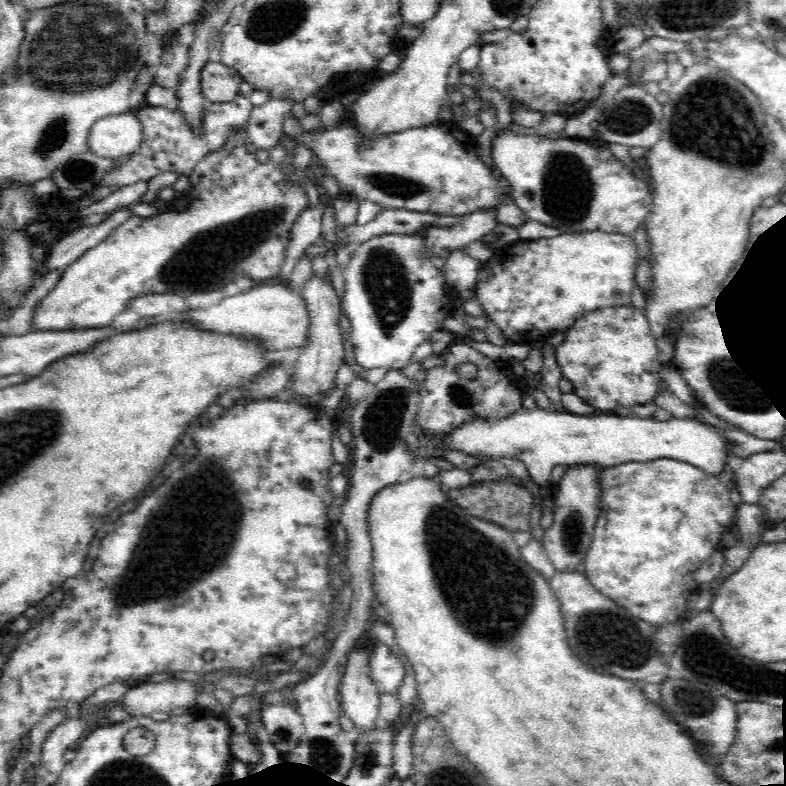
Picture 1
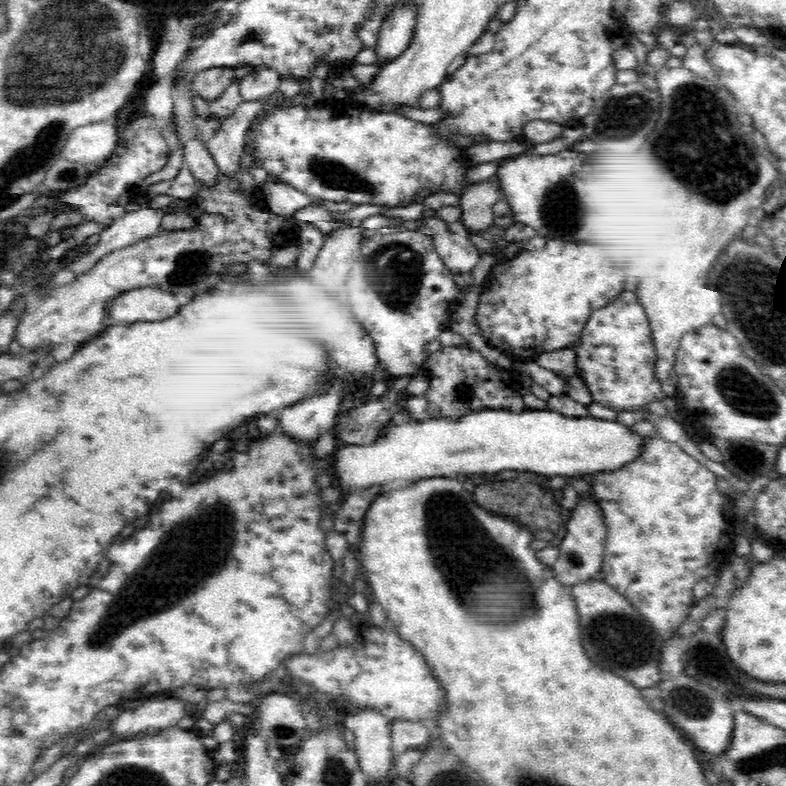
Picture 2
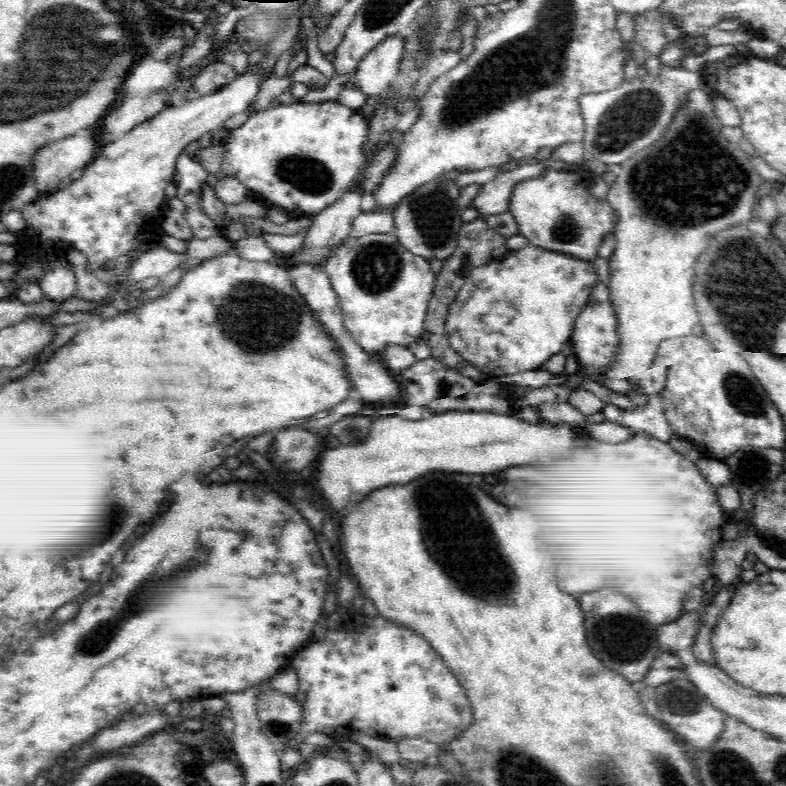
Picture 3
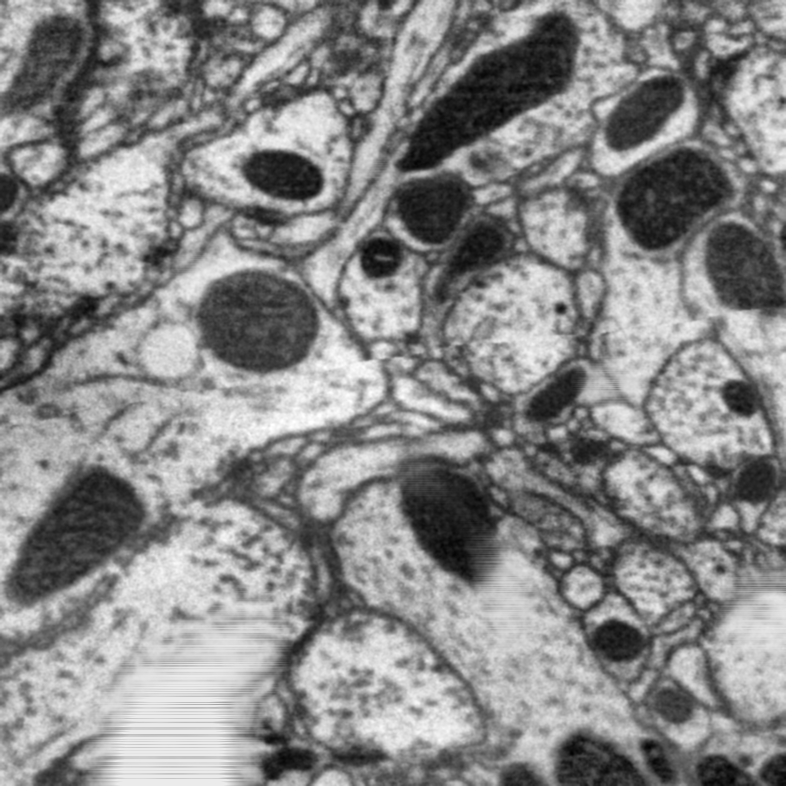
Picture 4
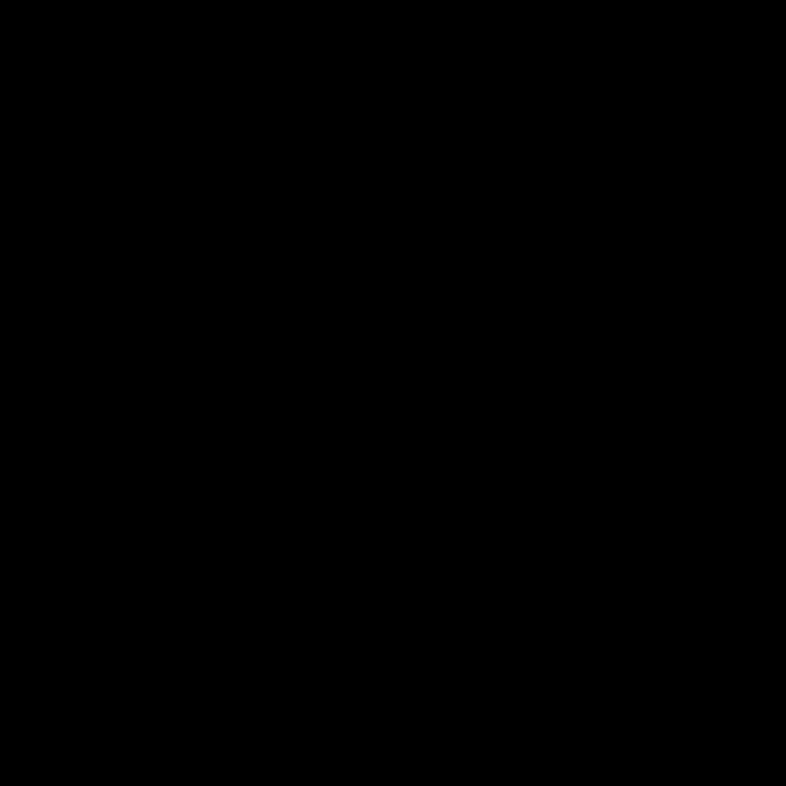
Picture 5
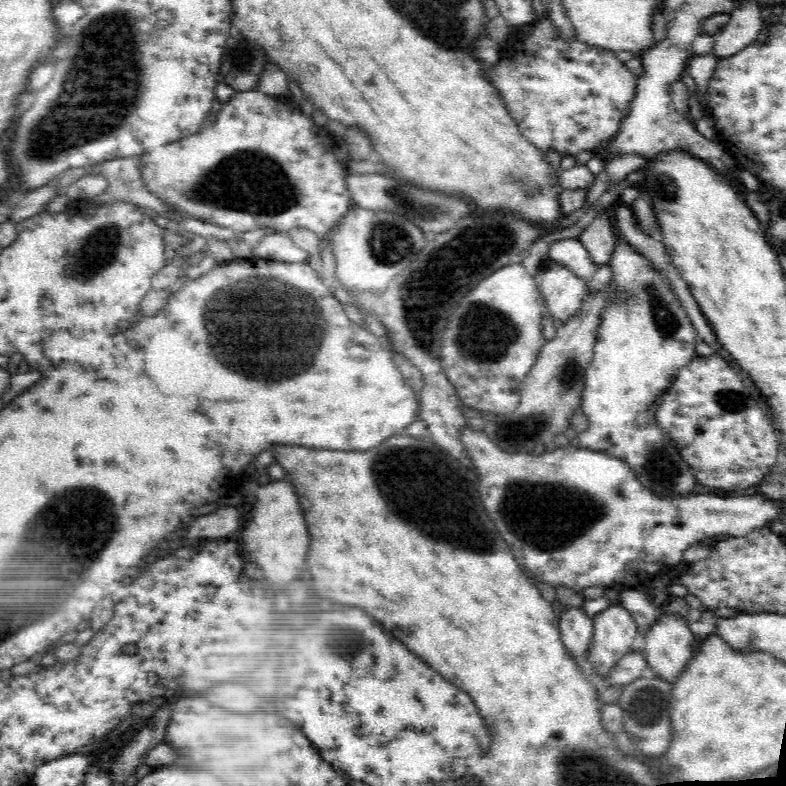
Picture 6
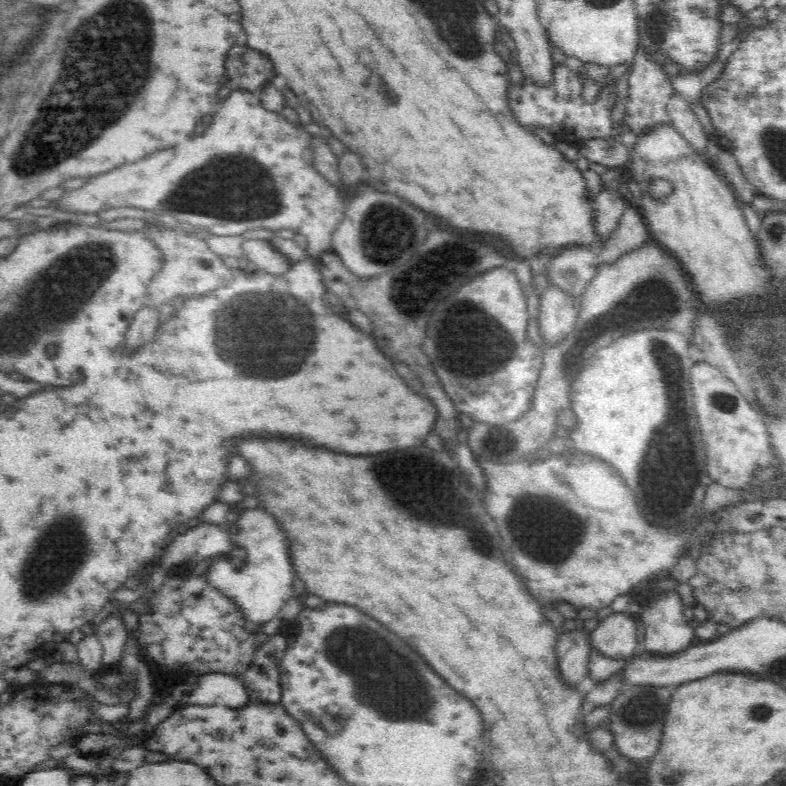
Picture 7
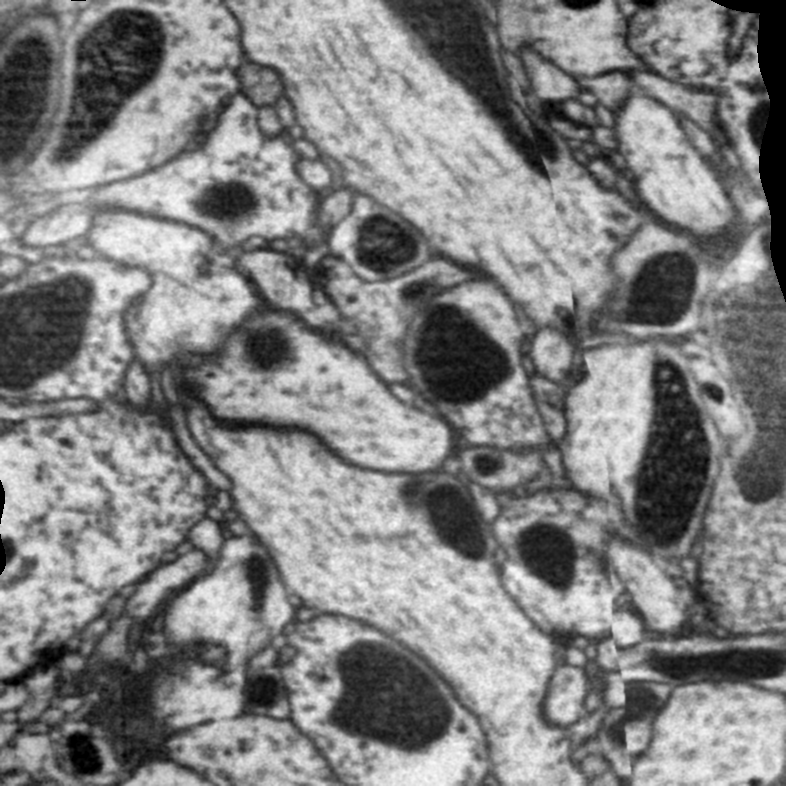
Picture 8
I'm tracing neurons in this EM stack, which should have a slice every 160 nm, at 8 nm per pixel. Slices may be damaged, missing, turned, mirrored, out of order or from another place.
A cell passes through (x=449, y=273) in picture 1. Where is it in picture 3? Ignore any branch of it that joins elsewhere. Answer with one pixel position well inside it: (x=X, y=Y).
(x=428, y=223)

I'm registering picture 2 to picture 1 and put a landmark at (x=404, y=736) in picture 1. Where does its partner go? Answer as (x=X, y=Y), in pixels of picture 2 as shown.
(x=412, y=737)

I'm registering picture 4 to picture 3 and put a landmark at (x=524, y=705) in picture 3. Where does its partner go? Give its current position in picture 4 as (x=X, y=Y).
(x=523, y=706)

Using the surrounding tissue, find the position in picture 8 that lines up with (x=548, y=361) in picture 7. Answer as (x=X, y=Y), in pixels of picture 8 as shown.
(x=550, y=372)

